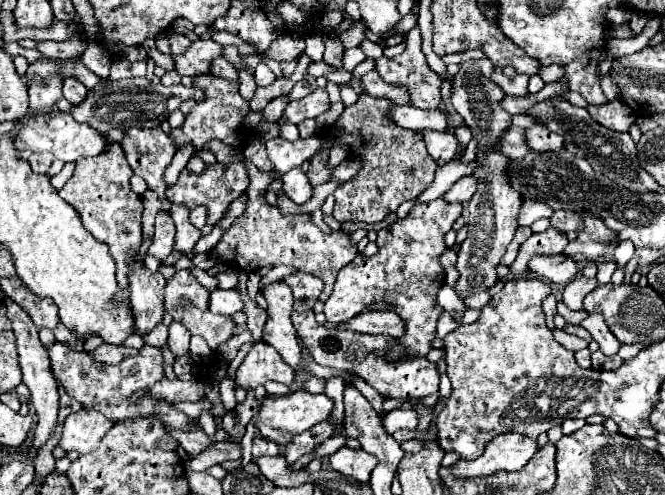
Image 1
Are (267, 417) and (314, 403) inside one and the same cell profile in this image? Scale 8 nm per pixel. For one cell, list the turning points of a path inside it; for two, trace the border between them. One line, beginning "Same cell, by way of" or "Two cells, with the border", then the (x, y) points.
Same cell, by way of (277, 407)

